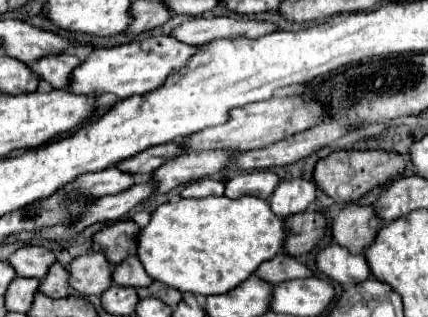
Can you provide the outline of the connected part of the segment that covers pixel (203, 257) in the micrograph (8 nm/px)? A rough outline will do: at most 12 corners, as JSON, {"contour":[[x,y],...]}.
{"contour":[[265,199],[163,203],[137,239],[145,271],[227,293],[283,251]]}

